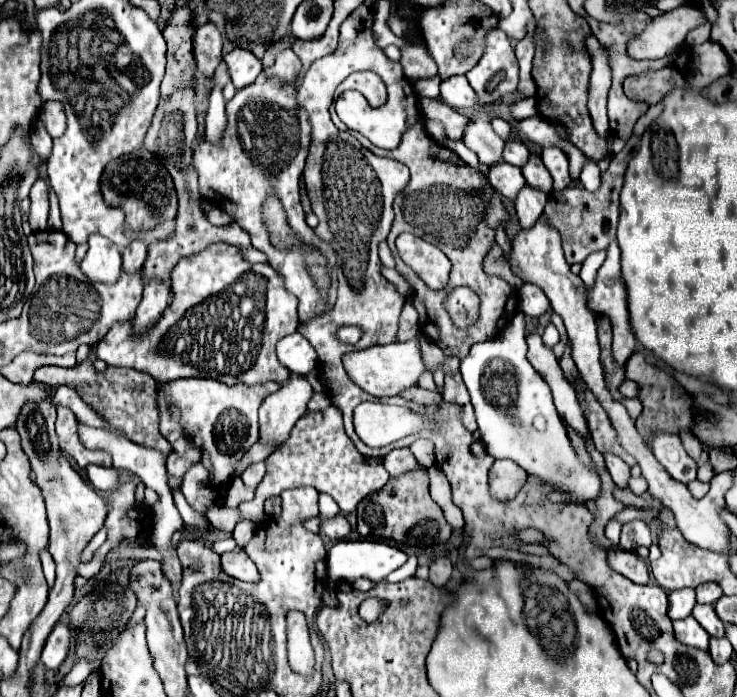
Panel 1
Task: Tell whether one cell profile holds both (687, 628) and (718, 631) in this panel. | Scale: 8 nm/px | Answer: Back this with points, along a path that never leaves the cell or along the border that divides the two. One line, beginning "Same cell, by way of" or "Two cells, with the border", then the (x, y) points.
Two cells, with the border (692, 614), (694, 619), (710, 634), (711, 638)

